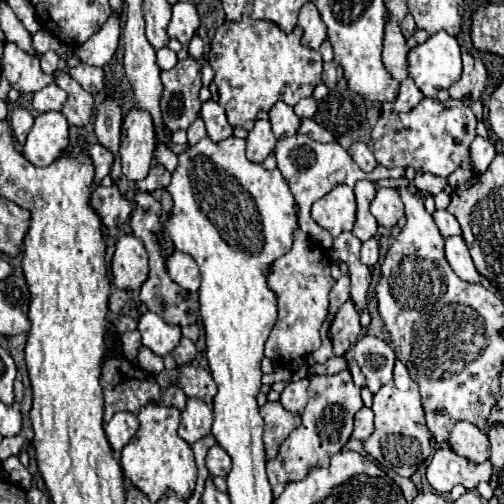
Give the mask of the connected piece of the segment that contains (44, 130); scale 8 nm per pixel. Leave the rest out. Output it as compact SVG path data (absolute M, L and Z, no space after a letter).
M46 111L36 117L22 153L32 165L46 167L54 159L58 159L66 147L68 147L68 121L58 111Z

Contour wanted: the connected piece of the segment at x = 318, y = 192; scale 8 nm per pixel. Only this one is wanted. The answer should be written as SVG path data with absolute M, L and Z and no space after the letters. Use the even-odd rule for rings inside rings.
M292 135L286 139L280 139L276 145L276 159L278 159L278 169L284 175L284 179L290 183L290 189L296 197L296 203L300 207L300 229L316 239L324 249L330 249L332 245L332 235L322 229L320 225L316 225L310 217L310 207L316 199L324 197L326 193L330 193L336 185L346 183L348 187L354 187L356 181L360 179L380 180L383 178L401 178L405 176L404 168L385 168L378 165L371 173L362 173L360 167L356 167L354 159L348 155L348 151L340 145L340 143L316 143L314 139L310 139L308 135Z

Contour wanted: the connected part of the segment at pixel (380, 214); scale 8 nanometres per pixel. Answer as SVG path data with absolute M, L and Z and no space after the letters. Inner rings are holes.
M378 189L376 197L370 205L370 213L376 217L378 225L394 227L398 219L404 215L404 205L396 193L396 189Z

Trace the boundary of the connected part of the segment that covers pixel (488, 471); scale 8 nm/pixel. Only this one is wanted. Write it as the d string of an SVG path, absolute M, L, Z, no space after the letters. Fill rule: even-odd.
M438 449L426 469L428 483L436 493L450 493L454 485L474 489L480 481L490 481L494 473L490 461L474 465L472 461L456 455L452 449Z

